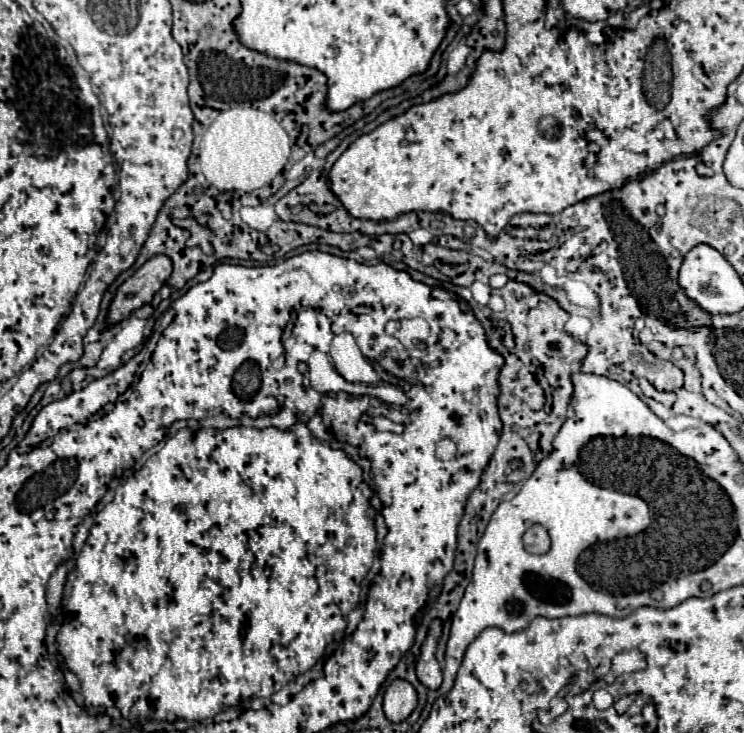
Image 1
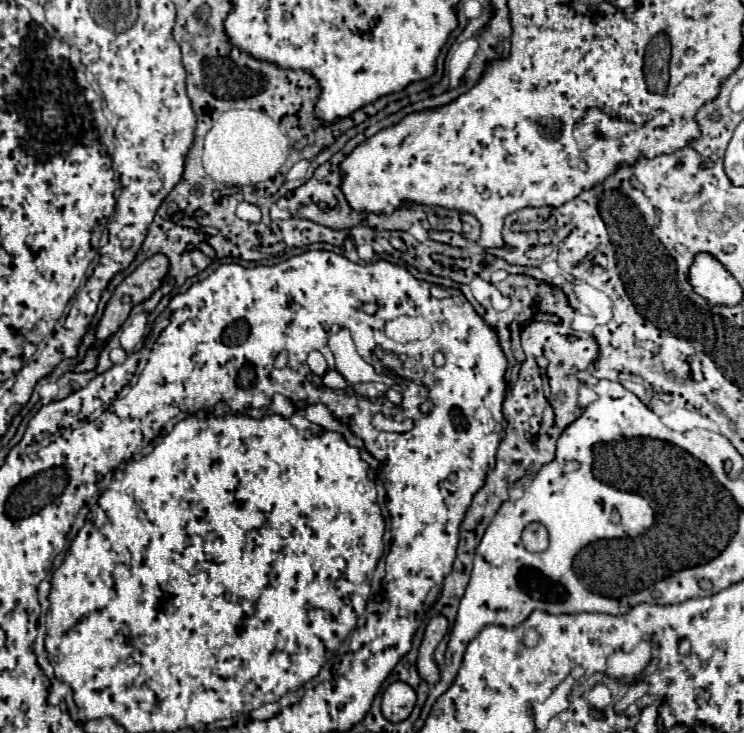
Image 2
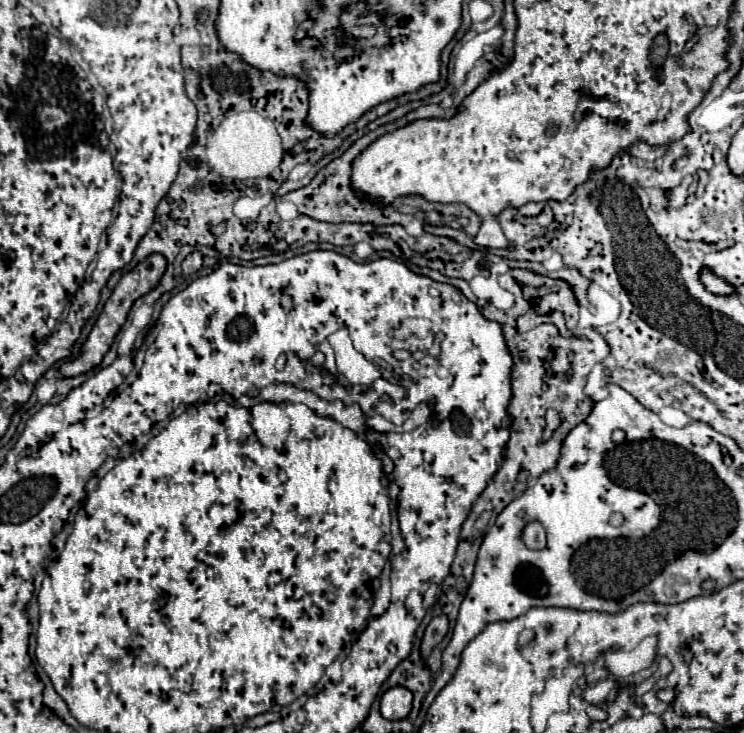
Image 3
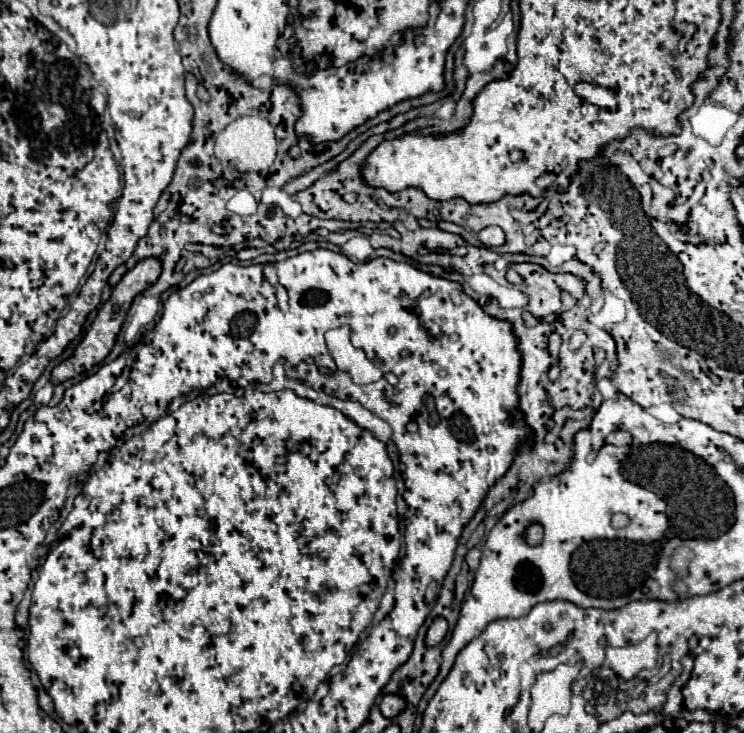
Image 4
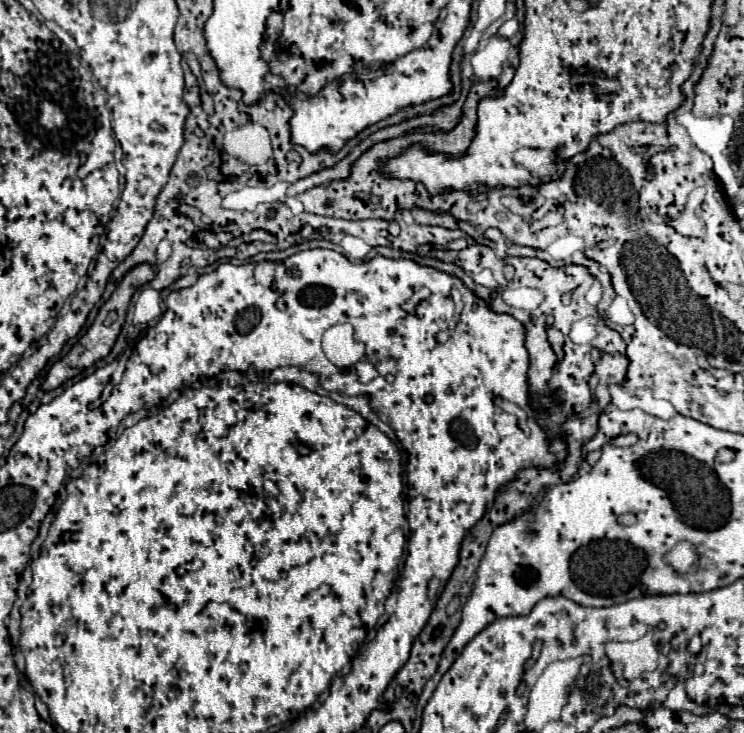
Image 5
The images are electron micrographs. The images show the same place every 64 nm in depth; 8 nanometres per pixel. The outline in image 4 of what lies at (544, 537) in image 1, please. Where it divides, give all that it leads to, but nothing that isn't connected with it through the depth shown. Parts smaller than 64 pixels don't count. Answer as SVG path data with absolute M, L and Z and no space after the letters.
M530 524L528 530L526 530L526 542L530 546L536 546L542 542L542 536L544 536L544 528L540 524Z

